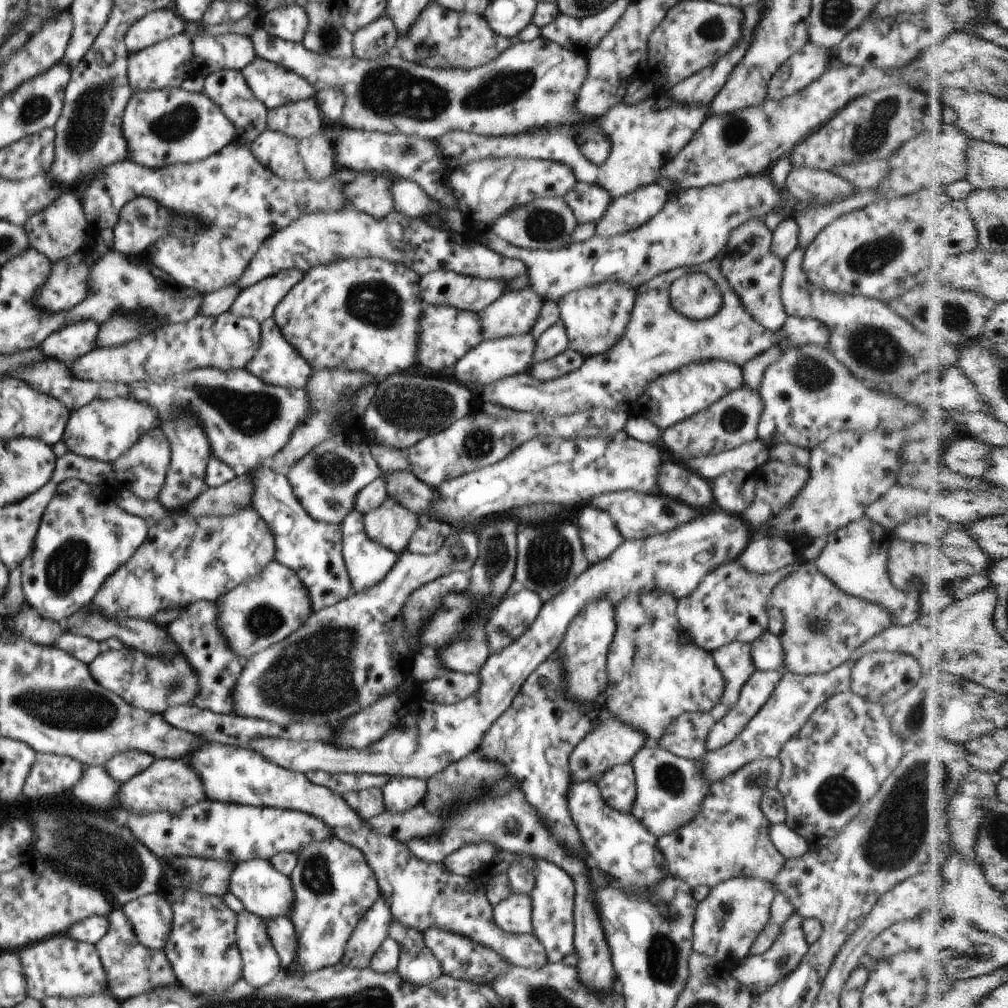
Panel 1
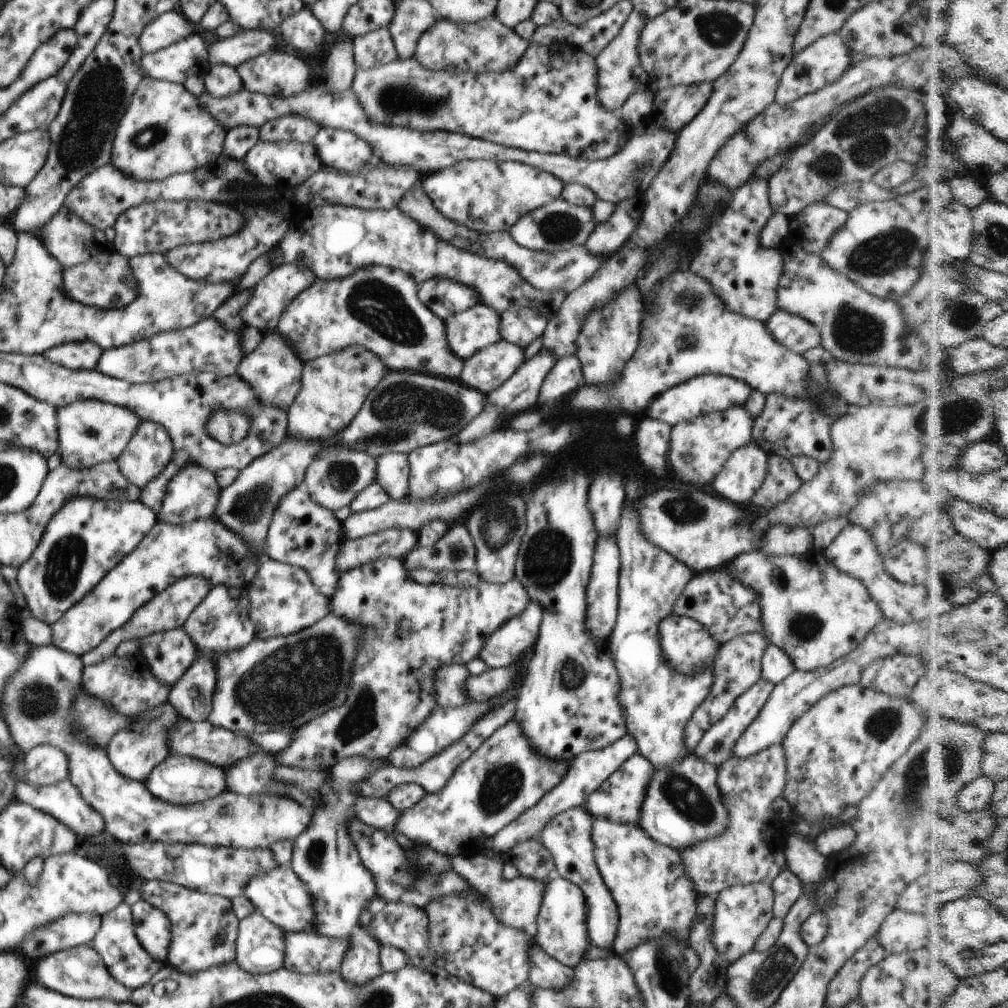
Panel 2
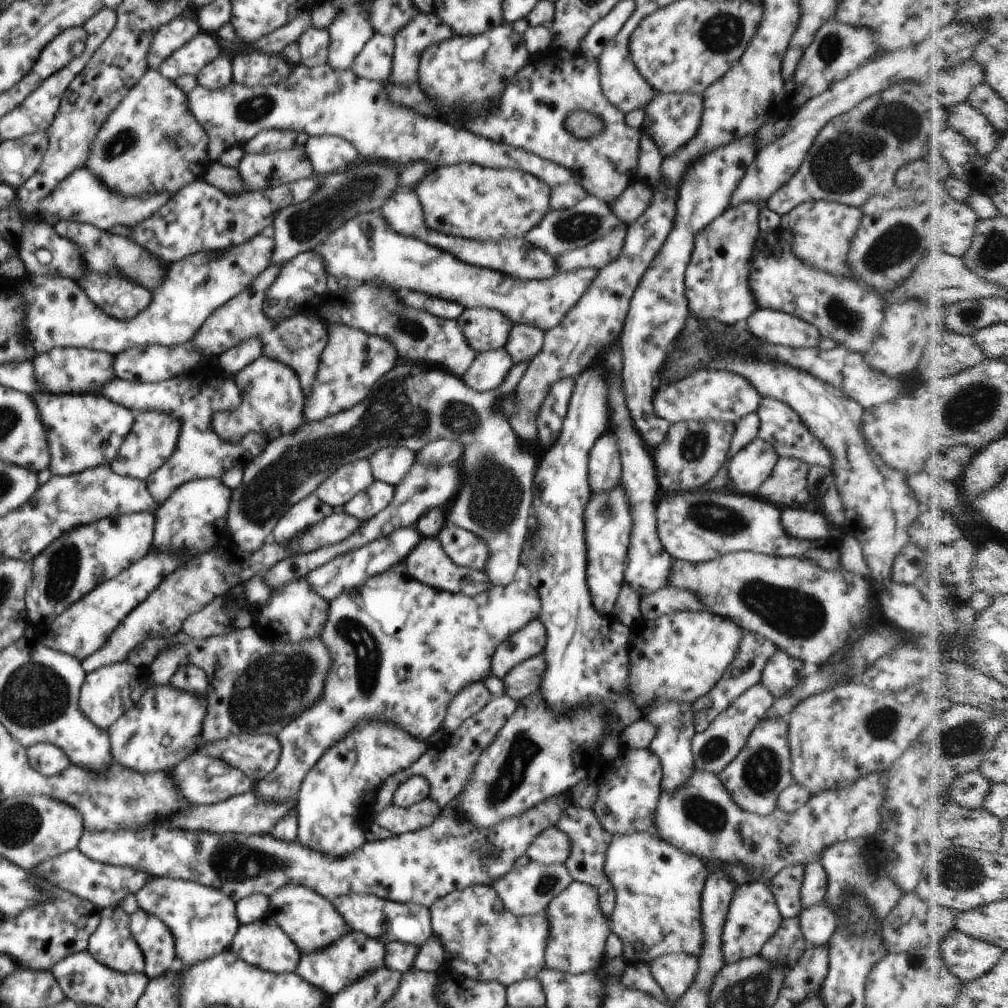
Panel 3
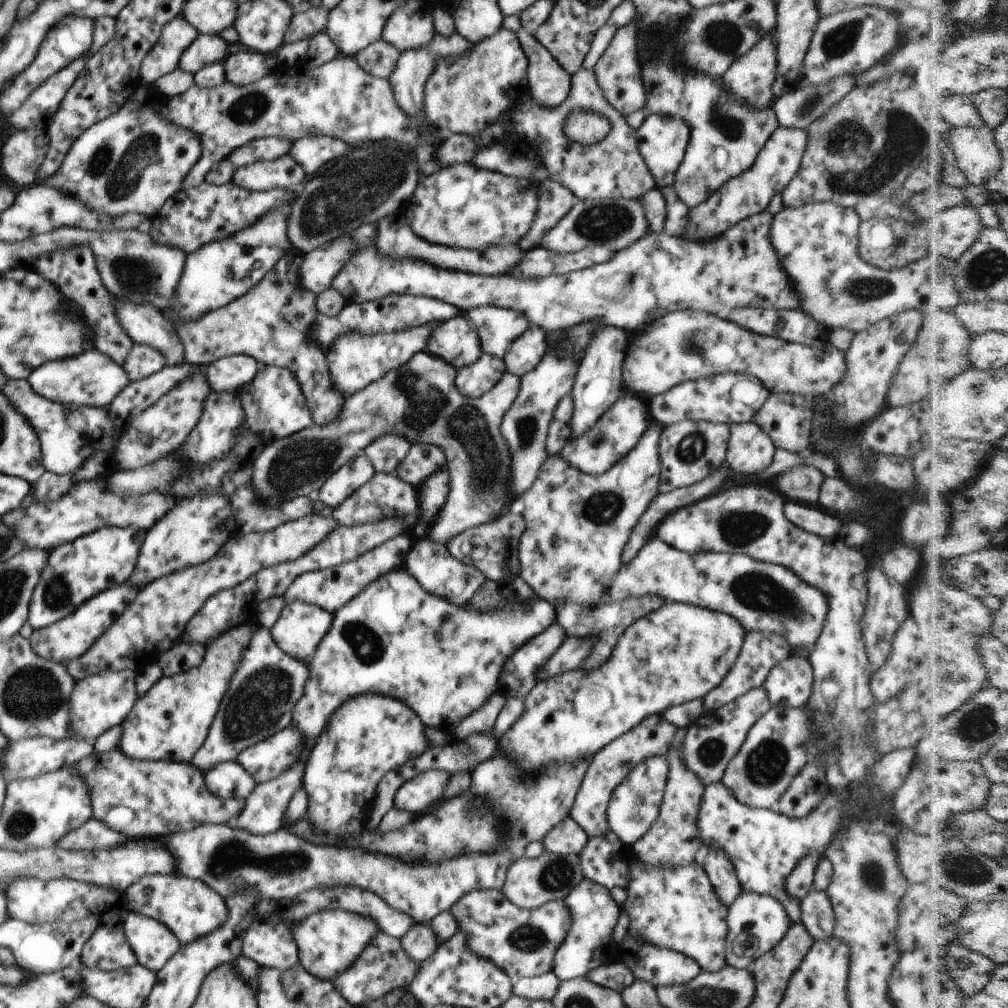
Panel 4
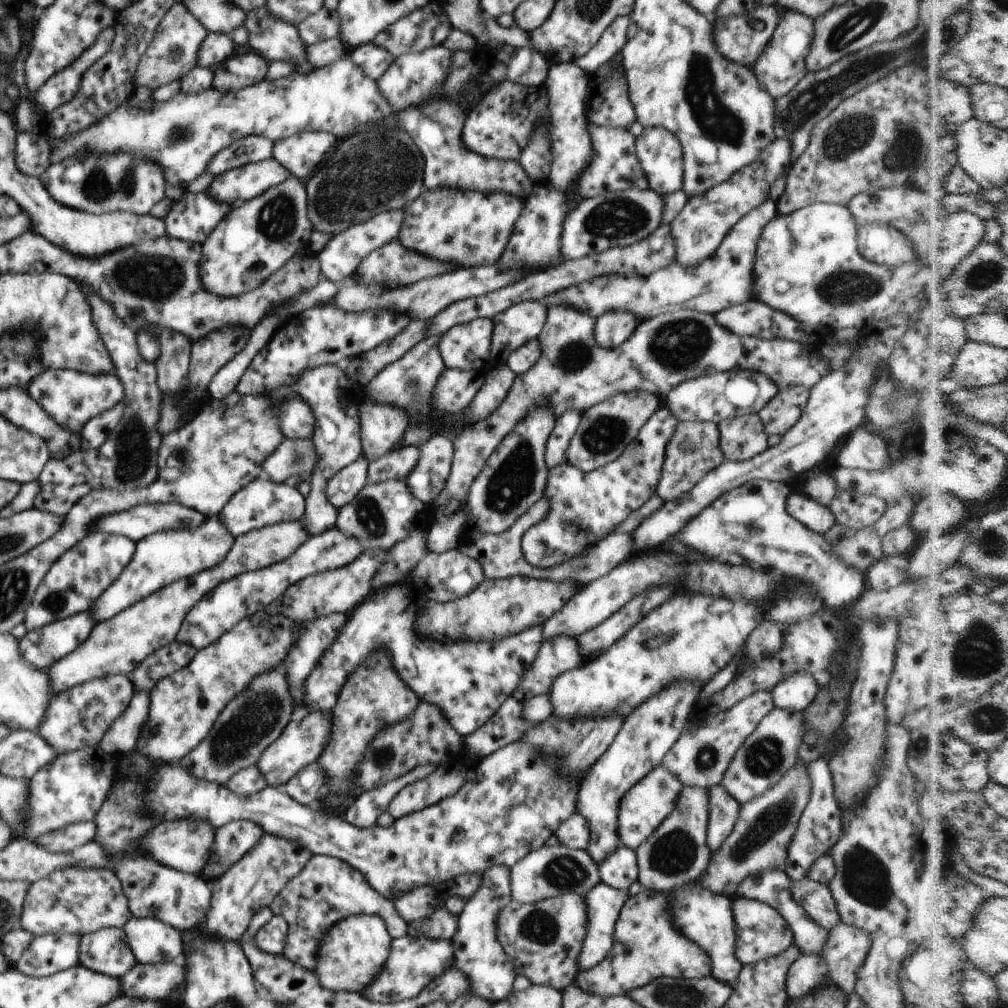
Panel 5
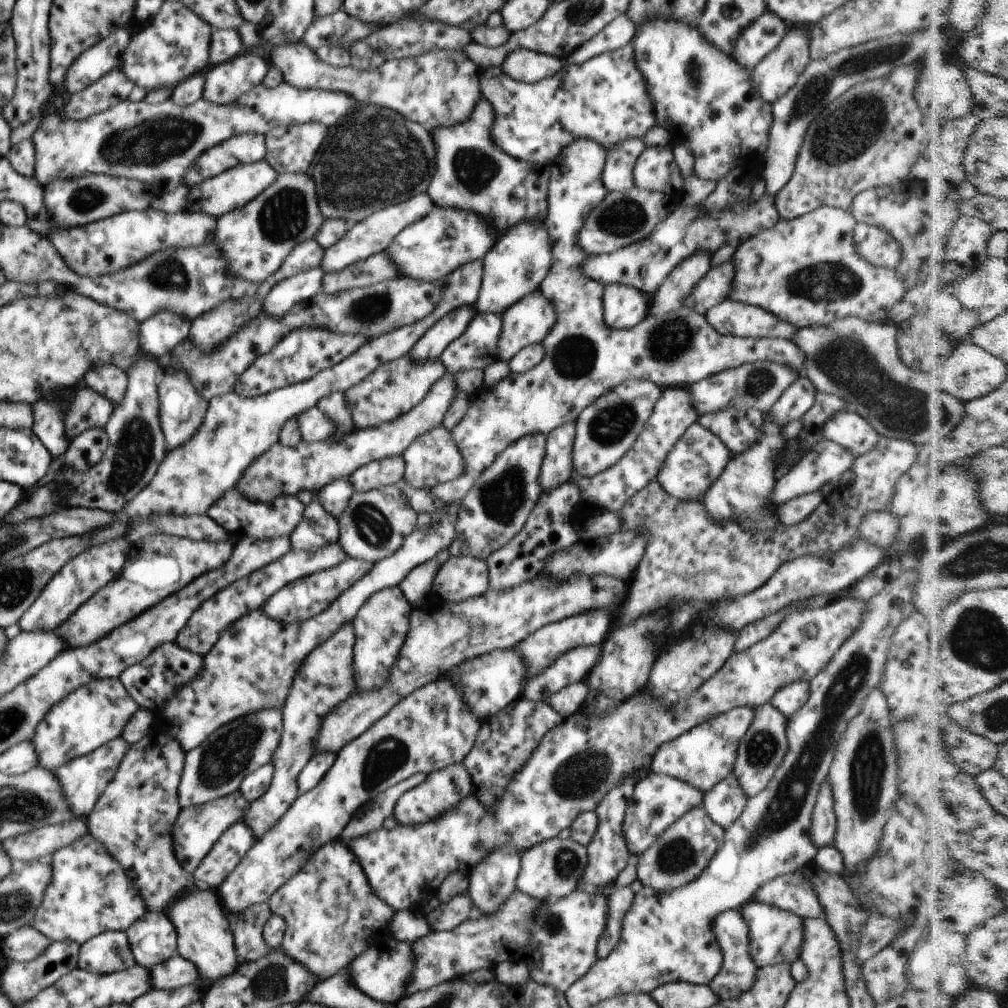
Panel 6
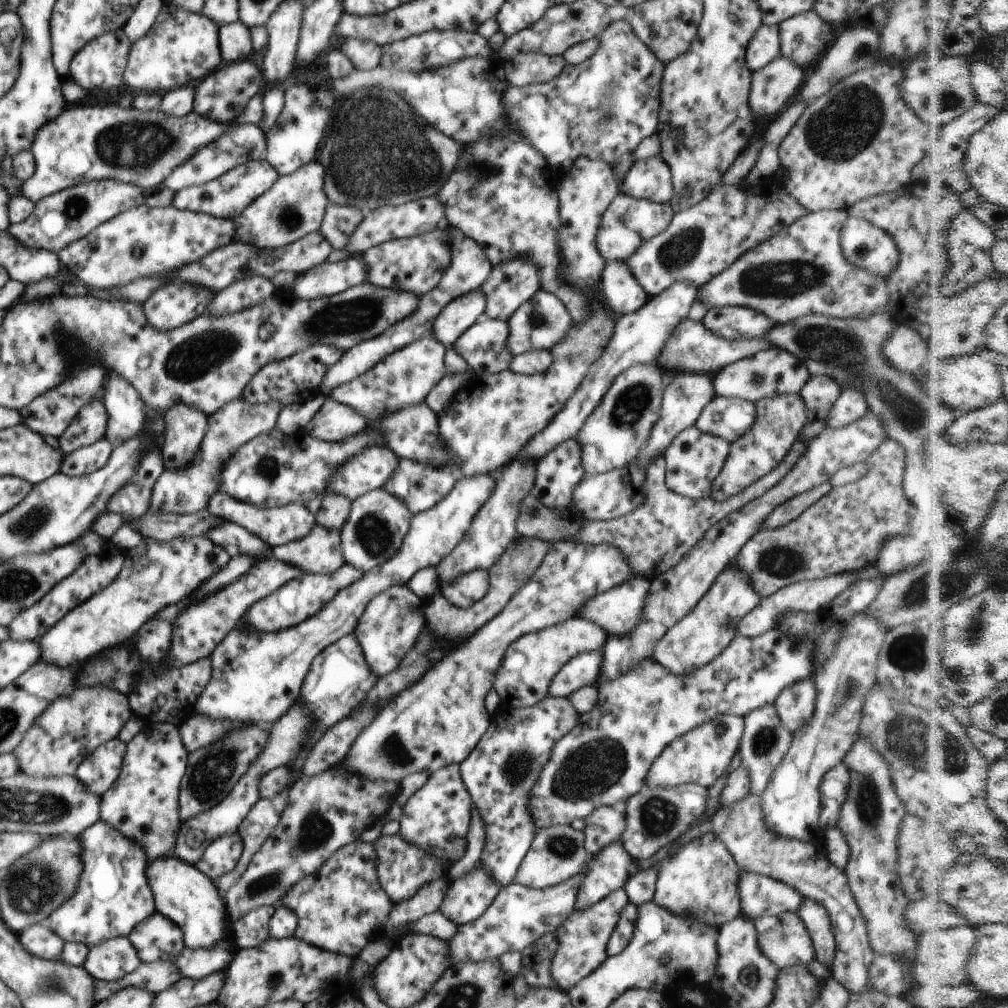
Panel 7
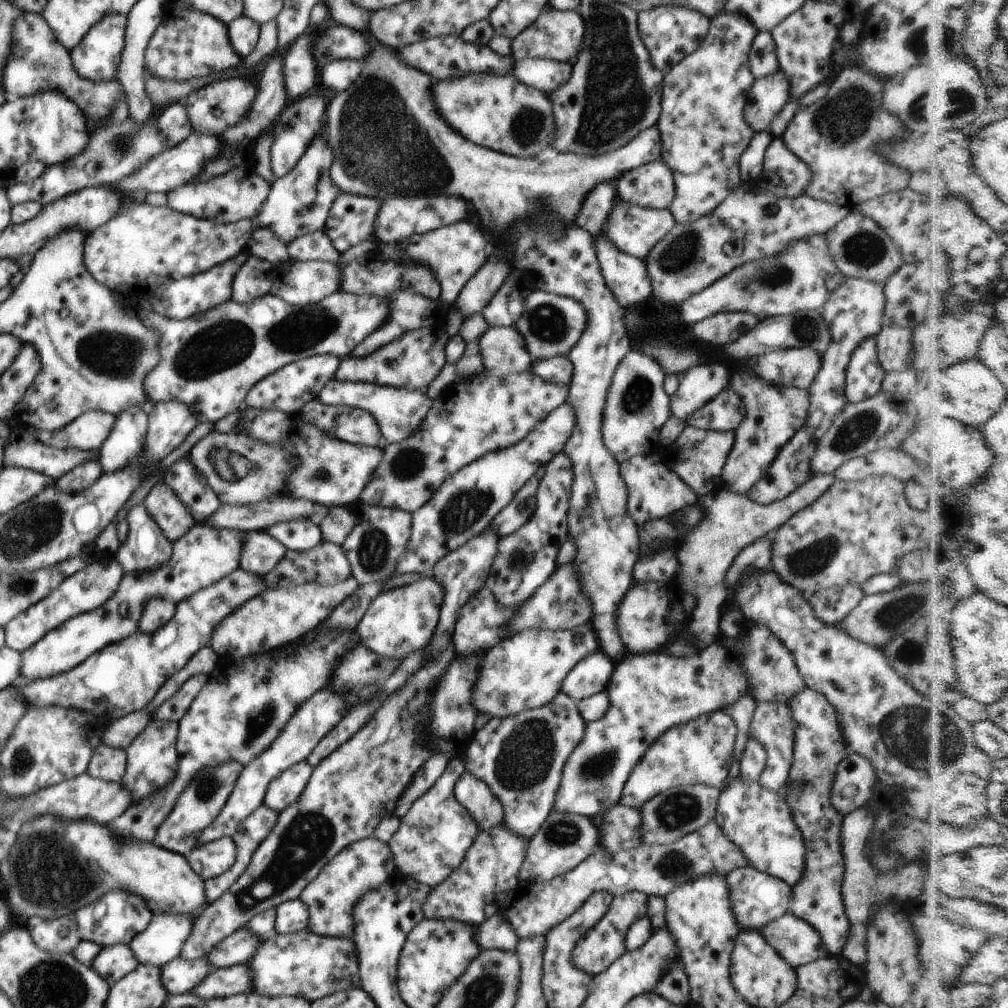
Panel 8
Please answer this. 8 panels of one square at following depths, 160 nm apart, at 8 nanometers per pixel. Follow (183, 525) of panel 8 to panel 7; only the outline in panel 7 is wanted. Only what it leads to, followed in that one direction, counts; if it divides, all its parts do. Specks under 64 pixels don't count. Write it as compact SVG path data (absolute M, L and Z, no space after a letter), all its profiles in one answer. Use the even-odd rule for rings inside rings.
M243 398L225 404L208 417L208 432L196 456L196 462L186 470L164 470L158 477L151 494L149 512L152 514L187 515L204 510L209 506L210 497L219 490L220 469L236 449L247 444L259 434L268 434L277 426L277 418L282 406L278 401L253 405Z

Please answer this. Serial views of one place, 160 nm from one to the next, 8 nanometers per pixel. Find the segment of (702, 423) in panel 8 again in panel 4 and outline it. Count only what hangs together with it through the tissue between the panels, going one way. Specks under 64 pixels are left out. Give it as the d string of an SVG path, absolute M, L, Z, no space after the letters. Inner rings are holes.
M753 421L730 425L725 461L733 472L752 476L766 470L776 450L772 440Z

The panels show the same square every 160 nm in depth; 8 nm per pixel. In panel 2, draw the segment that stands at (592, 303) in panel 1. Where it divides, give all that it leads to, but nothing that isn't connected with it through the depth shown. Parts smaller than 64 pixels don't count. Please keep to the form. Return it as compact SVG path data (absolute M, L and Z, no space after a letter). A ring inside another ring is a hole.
M636 286L626 288L616 302L610 302L589 316L581 328L577 338L577 351L575 355L581 362L583 380L586 384L594 386L612 386L616 378L620 378L620 370L624 370L626 360L632 358L638 346L638 326L642 322L644 304L640 300L640 292Z

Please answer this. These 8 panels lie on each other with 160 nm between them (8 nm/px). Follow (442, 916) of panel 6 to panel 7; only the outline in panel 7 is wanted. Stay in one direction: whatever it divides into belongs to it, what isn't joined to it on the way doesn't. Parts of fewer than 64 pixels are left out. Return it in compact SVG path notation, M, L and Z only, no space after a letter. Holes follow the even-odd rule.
M484 867L450 881L440 912L456 925L465 925L481 917L503 886Z

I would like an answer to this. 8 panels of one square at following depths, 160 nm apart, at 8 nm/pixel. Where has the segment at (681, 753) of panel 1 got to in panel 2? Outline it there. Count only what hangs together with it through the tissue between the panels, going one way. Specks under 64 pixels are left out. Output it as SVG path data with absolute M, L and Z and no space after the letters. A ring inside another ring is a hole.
M748 633L728 640L720 646L713 666L713 683L711 691L704 702L692 713L684 731L685 745L694 754L693 750L706 734L706 731L715 725L732 708L734 701L746 692L761 678L761 660L770 643L764 634Z

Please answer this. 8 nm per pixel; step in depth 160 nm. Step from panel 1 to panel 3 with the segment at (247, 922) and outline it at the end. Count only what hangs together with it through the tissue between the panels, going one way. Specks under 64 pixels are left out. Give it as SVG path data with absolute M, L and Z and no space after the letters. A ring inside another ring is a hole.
M269 917L240 925L229 948L248 964L275 973L294 973L302 955L296 943Z

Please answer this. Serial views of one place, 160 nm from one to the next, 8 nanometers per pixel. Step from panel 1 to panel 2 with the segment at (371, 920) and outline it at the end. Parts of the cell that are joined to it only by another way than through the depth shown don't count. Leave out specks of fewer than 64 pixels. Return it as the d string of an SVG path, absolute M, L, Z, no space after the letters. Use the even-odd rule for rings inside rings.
M356 928L350 935L340 974L351 987L364 986L382 973L379 961L380 944L372 932Z

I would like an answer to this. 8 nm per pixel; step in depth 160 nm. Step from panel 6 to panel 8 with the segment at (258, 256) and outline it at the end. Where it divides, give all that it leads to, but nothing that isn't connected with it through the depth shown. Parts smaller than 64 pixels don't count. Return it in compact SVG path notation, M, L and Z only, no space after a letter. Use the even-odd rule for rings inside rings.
M314 138L312 146L304 151L297 165L288 174L277 178L270 187L262 210L252 219L255 228L272 229L284 244L302 235L324 230L329 210L340 192L330 176L332 158L334 154L328 142L324 138Z

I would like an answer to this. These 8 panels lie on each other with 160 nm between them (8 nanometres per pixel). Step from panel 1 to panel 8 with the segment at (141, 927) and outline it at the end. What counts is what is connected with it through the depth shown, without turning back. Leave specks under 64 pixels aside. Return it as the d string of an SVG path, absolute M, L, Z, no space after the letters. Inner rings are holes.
M186 913L153 914L150 924L128 945L139 963L164 966L179 957L194 921L195 918Z

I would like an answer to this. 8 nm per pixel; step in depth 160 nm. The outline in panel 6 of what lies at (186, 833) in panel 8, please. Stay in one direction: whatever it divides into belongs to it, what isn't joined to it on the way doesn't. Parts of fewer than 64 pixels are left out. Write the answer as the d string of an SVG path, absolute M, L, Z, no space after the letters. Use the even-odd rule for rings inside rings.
M278 710L254 712L252 726L250 716L244 716L218 727L198 747L186 752L178 791L179 805L184 809L200 806L238 791L247 774L271 762L282 729L282 716Z

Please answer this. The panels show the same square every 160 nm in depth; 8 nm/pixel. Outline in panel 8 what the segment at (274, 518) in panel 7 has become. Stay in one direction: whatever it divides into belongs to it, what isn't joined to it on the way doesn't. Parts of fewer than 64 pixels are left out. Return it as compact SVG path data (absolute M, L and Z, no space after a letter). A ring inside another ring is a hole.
M308 519L279 522L268 527L266 532L288 550L296 552L310 550L323 540L320 527Z

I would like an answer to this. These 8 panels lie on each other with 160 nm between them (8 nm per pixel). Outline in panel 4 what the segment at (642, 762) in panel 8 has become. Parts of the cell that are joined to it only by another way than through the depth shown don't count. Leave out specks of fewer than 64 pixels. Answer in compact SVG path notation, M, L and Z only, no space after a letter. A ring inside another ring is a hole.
M760 687L728 702L711 716L701 716L688 727L682 738L680 754L684 756L684 766L688 766L688 770L692 770L703 785L721 782L728 764L744 745L748 732L770 708L773 707L766 690Z

